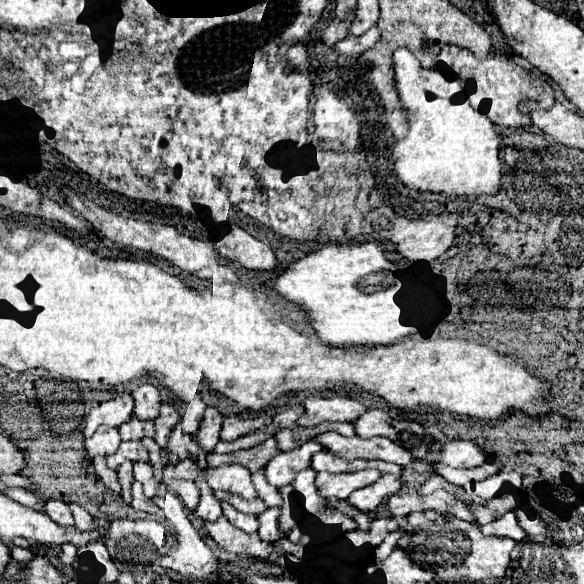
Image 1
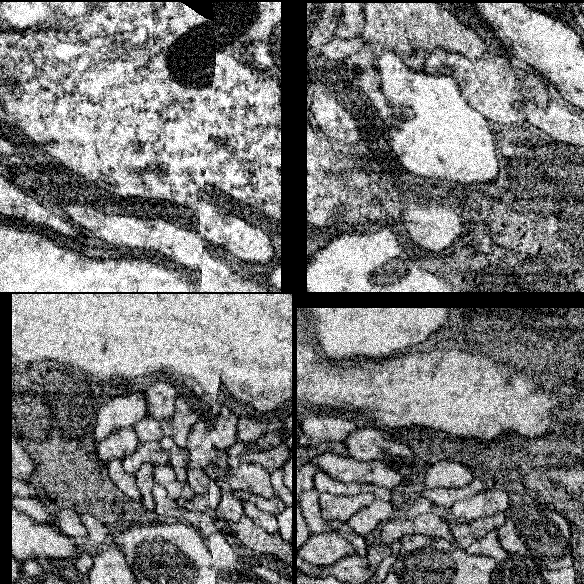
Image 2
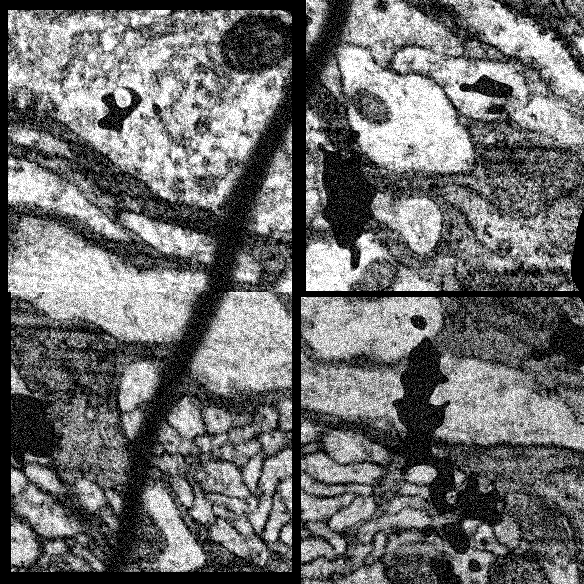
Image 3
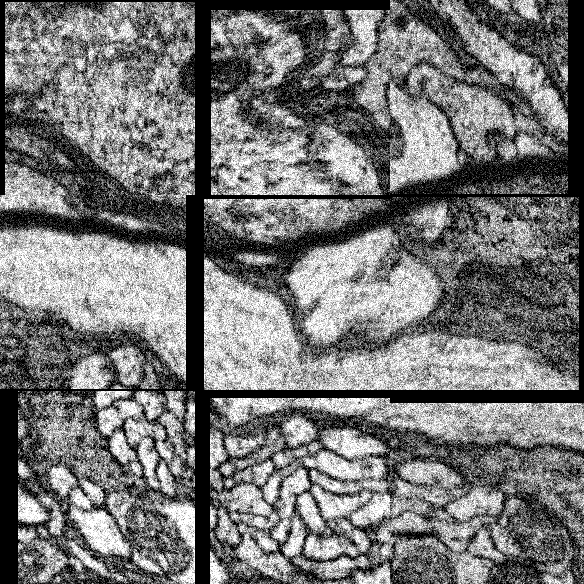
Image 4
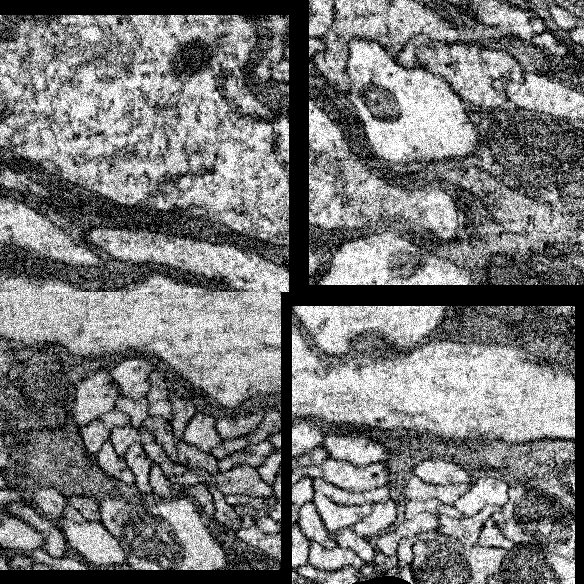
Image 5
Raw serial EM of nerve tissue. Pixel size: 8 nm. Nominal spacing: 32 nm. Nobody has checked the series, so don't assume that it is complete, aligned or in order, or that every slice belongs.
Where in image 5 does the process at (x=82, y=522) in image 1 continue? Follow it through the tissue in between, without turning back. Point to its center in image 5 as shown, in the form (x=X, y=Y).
(x=86, y=507)

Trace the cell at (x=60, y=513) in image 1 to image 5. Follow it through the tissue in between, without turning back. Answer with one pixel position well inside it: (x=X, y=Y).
(x=52, y=503)

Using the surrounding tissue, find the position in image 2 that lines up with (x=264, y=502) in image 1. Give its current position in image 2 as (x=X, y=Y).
(x=284, y=504)

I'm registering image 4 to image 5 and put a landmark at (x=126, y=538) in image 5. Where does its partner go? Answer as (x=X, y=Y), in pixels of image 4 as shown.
(x=128, y=529)

